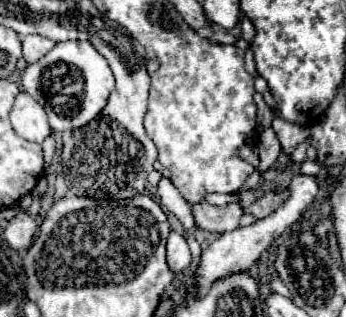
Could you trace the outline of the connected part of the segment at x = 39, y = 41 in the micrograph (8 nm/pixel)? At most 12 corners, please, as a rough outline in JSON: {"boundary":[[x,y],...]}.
{"boundary":[[39,34],[25,36],[23,56],[29,64],[43,58],[53,40]]}

